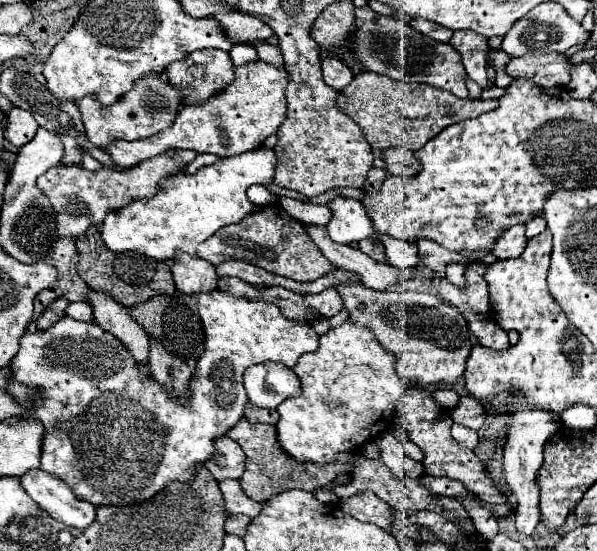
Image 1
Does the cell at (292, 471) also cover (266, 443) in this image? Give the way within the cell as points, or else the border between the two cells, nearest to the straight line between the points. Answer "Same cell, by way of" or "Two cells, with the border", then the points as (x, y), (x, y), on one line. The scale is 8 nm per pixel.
Same cell, by way of (277, 462)

